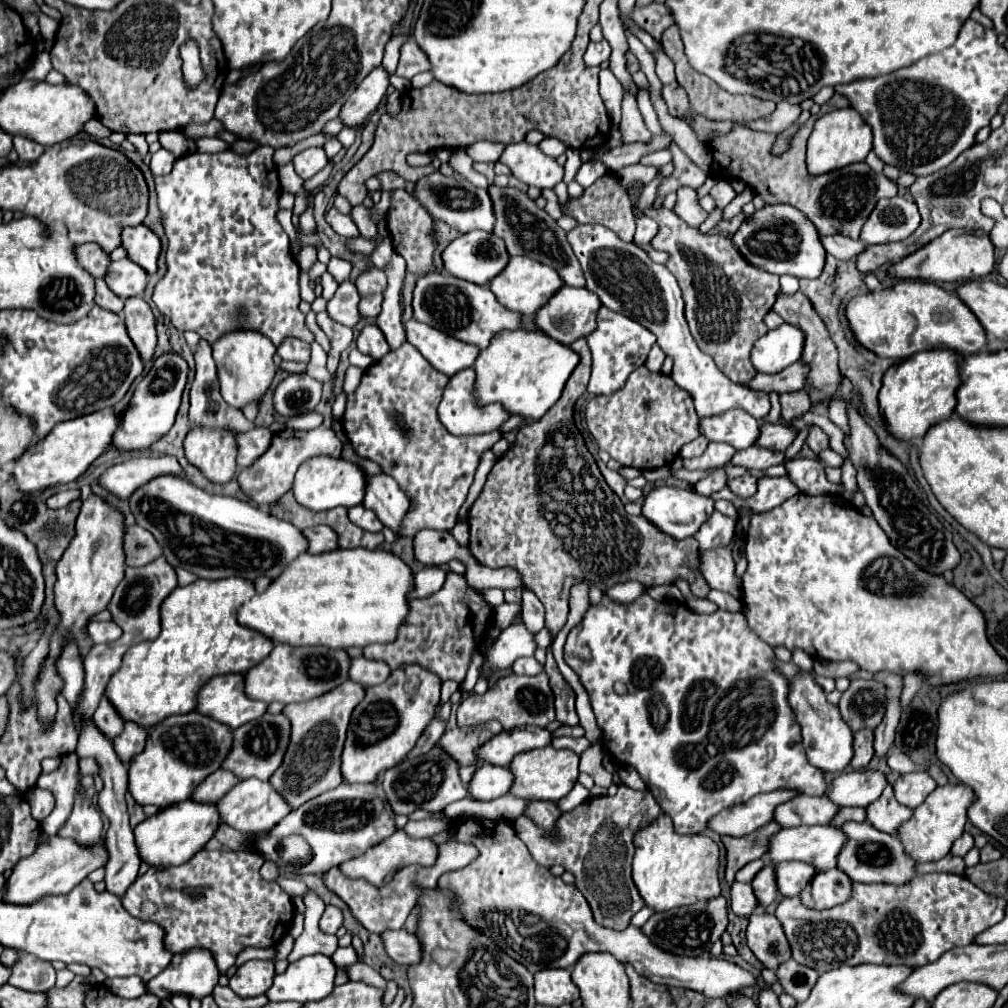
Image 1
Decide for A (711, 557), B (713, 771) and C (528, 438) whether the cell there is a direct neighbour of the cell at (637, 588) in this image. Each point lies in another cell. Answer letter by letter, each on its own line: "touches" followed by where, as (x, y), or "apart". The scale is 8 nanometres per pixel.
A: apart
B: touches (622, 602)
C: touches (627, 581)

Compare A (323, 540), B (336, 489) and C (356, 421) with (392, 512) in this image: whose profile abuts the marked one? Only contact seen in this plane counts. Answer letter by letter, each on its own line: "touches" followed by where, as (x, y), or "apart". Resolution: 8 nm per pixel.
A: apart
B: touches (365, 489)
C: touches (404, 493)

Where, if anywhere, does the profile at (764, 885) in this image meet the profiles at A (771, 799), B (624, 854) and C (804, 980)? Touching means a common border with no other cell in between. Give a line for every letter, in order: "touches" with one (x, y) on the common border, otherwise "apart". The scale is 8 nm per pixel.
A: apart
B: apart
C: apart

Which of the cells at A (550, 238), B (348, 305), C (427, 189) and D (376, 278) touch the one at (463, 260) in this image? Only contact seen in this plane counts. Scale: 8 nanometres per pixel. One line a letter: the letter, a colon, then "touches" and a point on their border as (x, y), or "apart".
A: touches (503, 242)
B: apart
C: touches (477, 229)
D: apart

